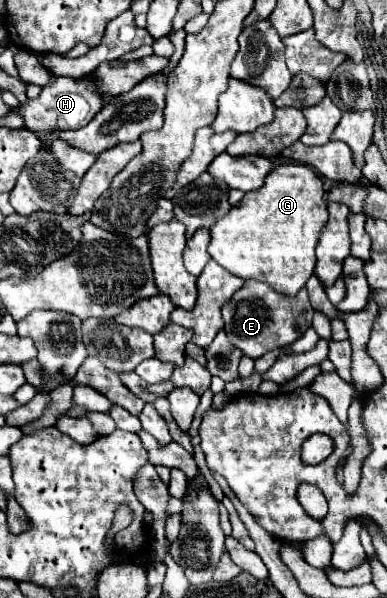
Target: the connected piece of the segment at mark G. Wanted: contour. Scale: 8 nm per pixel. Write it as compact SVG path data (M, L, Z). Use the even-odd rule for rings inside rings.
M282 163L266 175L258 191L244 193L242 201L214 223L208 253L242 279L264 281L274 291L296 295L314 273L314 247L326 221L328 209L322 179L310 167Z

